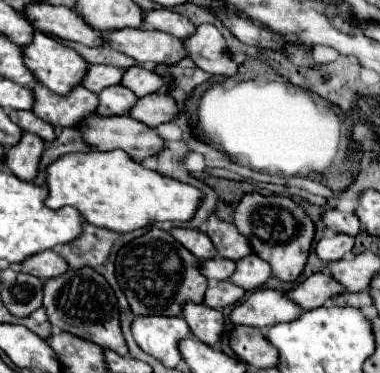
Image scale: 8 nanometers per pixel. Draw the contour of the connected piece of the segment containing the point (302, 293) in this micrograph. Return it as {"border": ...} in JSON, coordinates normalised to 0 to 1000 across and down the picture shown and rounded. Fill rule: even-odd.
{"border":[[[834,729],[818,735],[797,761],[771,772],[755,794],[782,810],[797,831],[824,831],[855,820],[861,804],[882,799],[897,783],[908,783],[908,767],[887,756],[866,729]]]}

